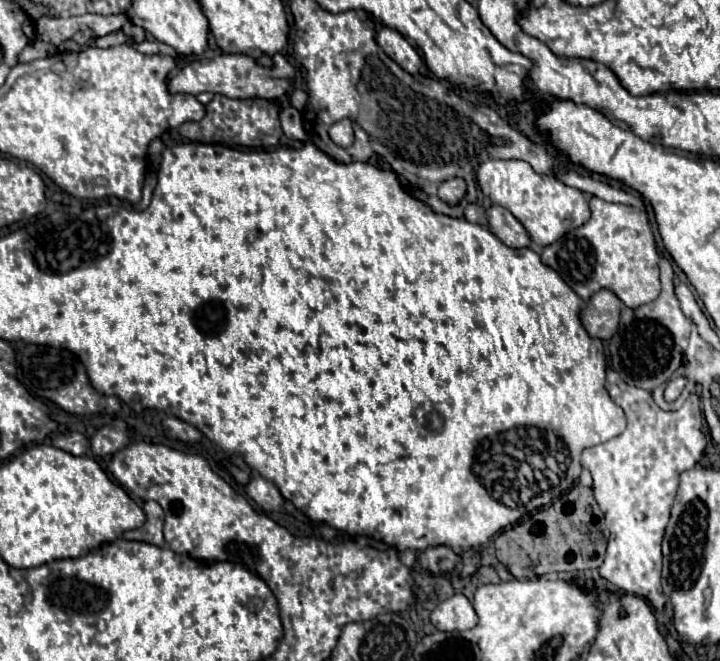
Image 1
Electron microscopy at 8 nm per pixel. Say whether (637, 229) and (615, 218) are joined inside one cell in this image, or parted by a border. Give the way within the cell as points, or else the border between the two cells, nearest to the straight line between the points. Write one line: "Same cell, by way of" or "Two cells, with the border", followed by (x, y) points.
Same cell, by way of (628, 217)

